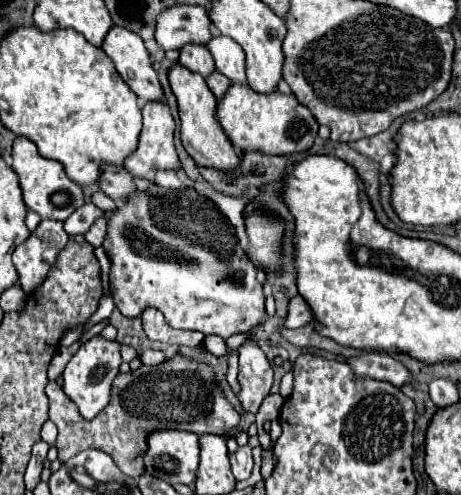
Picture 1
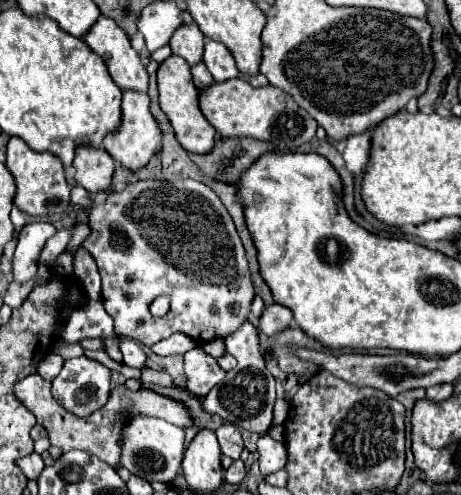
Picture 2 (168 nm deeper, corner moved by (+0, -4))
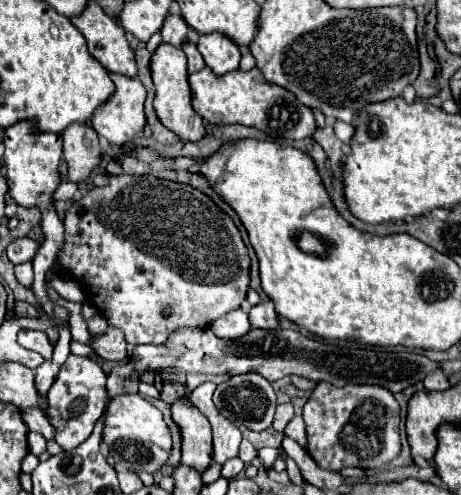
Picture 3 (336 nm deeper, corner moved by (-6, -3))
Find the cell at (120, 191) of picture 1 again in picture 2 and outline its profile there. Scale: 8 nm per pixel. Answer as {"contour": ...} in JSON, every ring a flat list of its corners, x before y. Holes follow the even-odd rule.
{"contour":[[81,146,81,150,75,152,73,168,77,170,75,180,91,194,111,188,115,160,103,148,93,150,91,146]]}

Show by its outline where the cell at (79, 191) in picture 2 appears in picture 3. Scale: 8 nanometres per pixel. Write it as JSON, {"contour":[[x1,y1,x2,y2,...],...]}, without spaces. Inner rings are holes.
{"contour":[[63,181,55,191,53,191,53,201,59,201,59,199,73,199,73,195,75,195,75,191,77,191,77,185,75,183,71,183,71,181]]}

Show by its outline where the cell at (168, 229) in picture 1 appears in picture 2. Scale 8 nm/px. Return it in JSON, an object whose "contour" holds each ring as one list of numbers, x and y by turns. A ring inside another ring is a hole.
{"contour":[[139,180,135,184,129,184,123,192,111,192,107,202,101,206,93,206,89,210,89,226,91,226,91,236,83,242,83,248,87,248,91,252,91,256,97,262,99,274,101,274,101,296,103,296,103,306,105,310,113,316,115,320,115,332,123,338,133,338,145,346,151,346,159,340,169,338,175,332,183,332,189,338,193,338,195,342,209,342,213,338,225,338,229,334,233,334,235,330,239,330,249,316,253,298,255,298,255,290,253,290,253,282,251,282,251,274,249,274,249,266,247,266,247,258,245,258,245,250,241,244,241,238,237,234,237,228,233,224,233,218,229,216,229,212,225,210,225,206,221,204,219,196,205,184,195,182,195,180],[157,296,171,296,171,308,165,316,161,318,153,318,149,312,149,304,157,298]]}

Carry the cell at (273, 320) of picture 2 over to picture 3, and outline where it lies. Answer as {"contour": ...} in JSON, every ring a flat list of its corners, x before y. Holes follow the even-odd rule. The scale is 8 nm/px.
{"contour":[[271,301,259,303,249,311,251,327,263,327,263,329,275,329,277,327,277,313]]}

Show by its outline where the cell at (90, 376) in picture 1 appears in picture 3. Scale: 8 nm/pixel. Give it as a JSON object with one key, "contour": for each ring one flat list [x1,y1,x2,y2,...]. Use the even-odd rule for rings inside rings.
{"contour":[[69,355,67,361,61,365,57,381,51,385,47,393,47,419,55,427,55,441,65,449,75,449,81,445,93,431,97,419,103,415,107,407,107,391,103,389,107,375,103,369,89,357]]}

